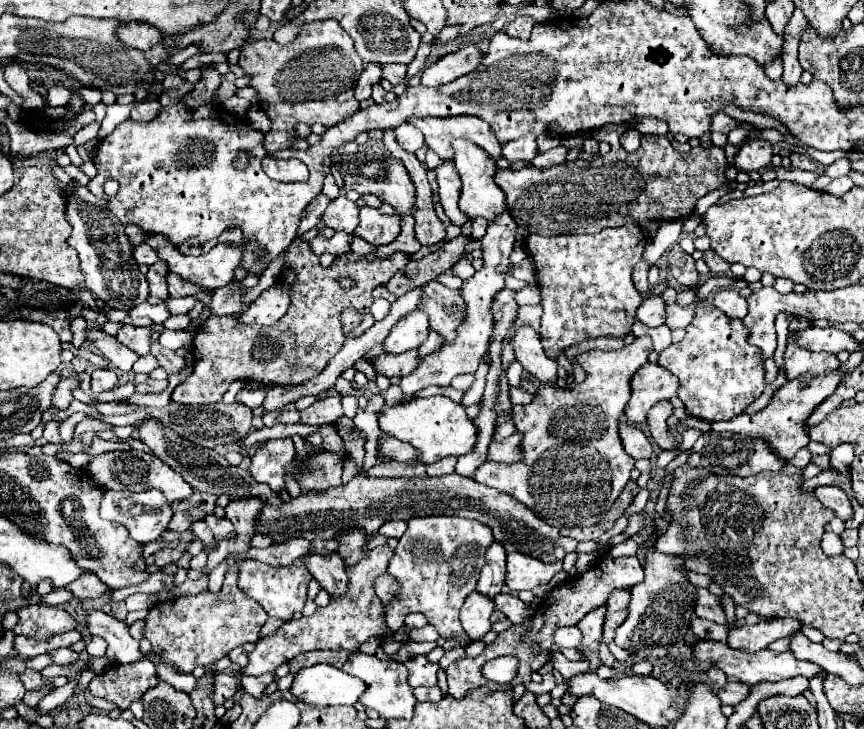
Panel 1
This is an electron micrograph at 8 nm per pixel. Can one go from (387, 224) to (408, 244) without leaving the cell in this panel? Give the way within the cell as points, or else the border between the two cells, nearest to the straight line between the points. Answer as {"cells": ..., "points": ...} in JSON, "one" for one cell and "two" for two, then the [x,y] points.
{"cells":"two","points":[[378,248],[389,246],[389,244],[392,244],[401,235],[401,216]]}

